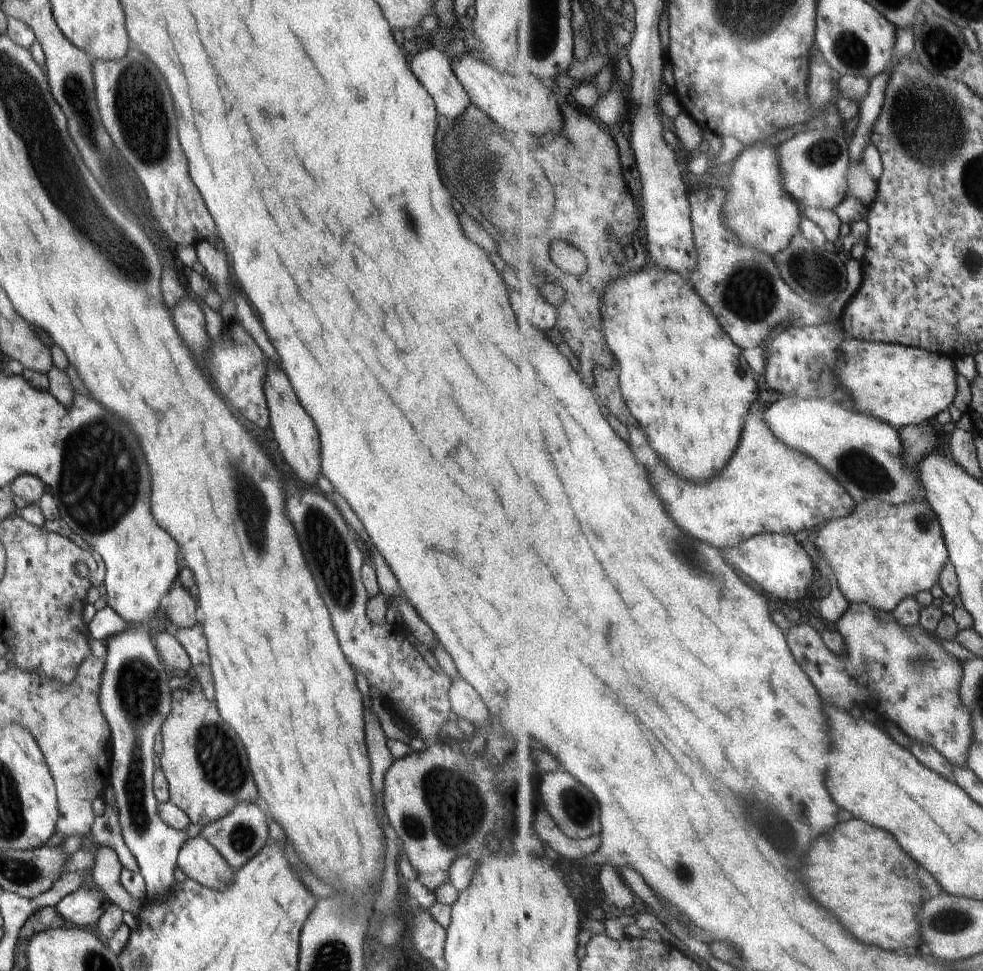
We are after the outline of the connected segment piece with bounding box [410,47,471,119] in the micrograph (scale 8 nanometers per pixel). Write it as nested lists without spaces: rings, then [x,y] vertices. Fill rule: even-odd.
[[[421,49],[413,56],[410,68],[433,98],[438,115],[456,118],[471,103],[469,94],[452,70],[447,54],[440,49]]]

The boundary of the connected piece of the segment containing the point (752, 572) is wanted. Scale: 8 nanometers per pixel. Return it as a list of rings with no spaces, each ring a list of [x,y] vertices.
[[[768,533],[752,537],[750,541],[743,542],[737,547],[723,550],[728,562],[736,566],[746,576],[754,578],[765,591],[782,598],[782,600],[802,600],[806,598],[810,586],[814,586],[816,566],[810,558],[806,548],[790,534]]]

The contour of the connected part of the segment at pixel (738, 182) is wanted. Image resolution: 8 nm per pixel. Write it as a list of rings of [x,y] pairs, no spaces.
[[[756,144],[747,148],[731,165],[730,190],[725,207],[729,227],[750,246],[774,256],[786,250],[801,231],[804,211],[784,186],[779,145]]]

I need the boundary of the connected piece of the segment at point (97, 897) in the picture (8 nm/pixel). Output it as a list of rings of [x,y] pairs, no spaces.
[[[80,887],[62,898],[54,908],[66,923],[83,929],[94,926],[110,904],[102,889]]]

